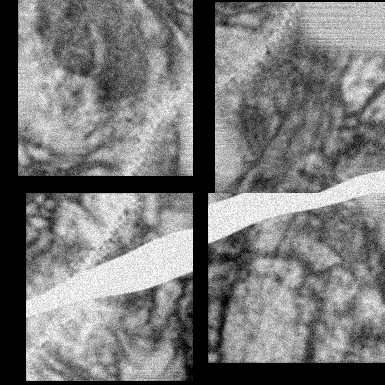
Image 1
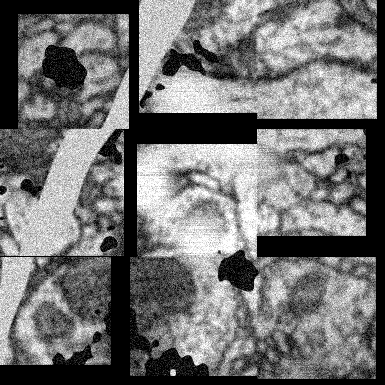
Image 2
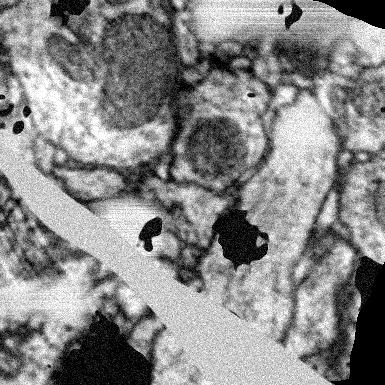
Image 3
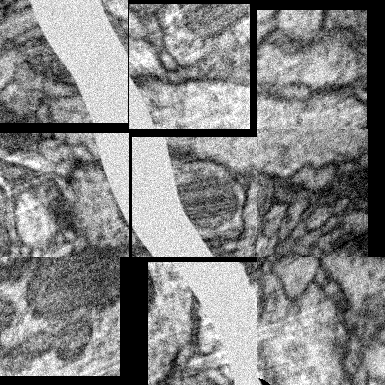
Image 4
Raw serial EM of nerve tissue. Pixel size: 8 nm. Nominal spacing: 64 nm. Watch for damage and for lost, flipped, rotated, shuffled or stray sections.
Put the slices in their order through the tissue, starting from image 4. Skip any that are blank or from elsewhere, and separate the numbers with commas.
4, 3, 2, 1

